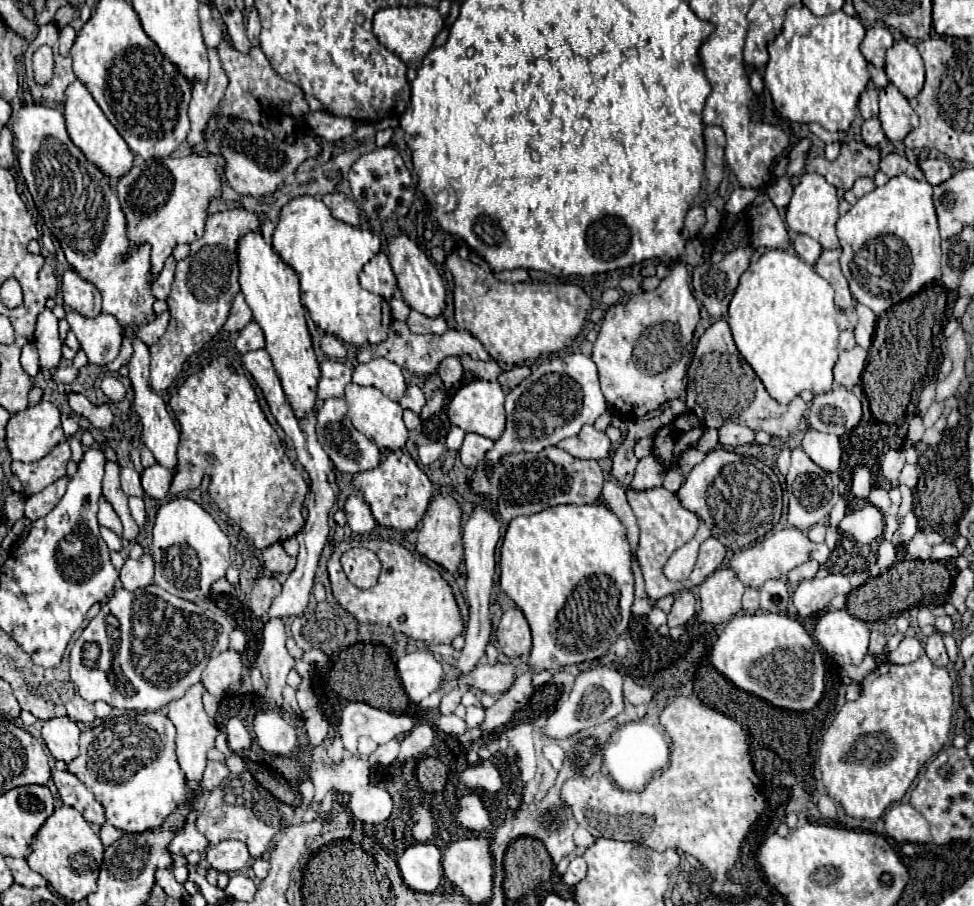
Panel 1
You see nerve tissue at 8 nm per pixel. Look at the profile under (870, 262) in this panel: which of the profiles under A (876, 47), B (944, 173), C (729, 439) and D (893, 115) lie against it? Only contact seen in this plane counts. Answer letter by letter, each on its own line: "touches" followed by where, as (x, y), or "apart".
A: apart
B: touches (928, 182)
C: apart
D: apart

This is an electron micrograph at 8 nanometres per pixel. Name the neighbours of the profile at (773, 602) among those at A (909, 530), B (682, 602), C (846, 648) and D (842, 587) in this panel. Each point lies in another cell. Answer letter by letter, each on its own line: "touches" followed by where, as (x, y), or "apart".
A: apart
B: apart
C: apart
D: touches (790, 597)

